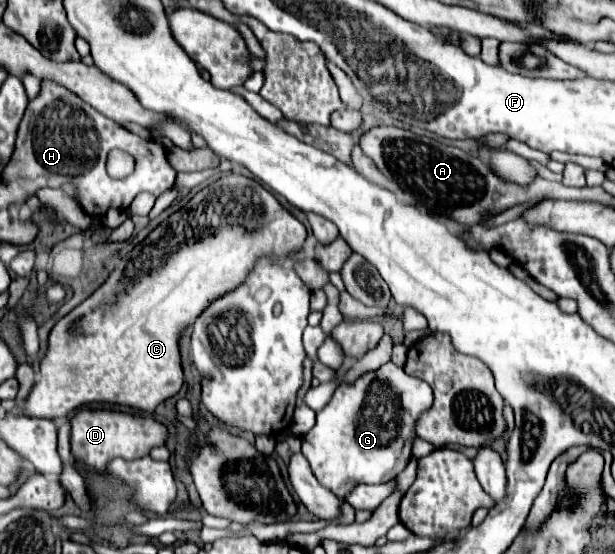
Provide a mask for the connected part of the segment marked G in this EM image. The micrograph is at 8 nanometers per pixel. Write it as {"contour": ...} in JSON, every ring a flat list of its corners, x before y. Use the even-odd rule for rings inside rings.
{"contour":[[388,362,378,370,378,376,366,374,354,384,340,384,336,388,326,408,316,414,314,428,306,436,302,436,302,454,310,462,310,468,320,486,330,490,338,500,346,500,346,496,358,484,384,484,386,480,396,478,406,468,410,460,410,446,416,436,416,416,428,410,430,404,432,388,424,380,408,376,402,368]]}

